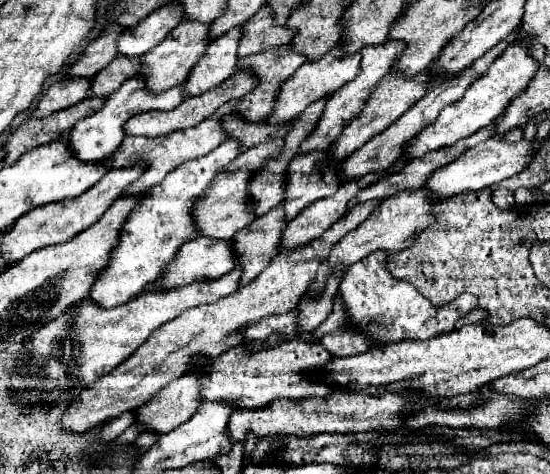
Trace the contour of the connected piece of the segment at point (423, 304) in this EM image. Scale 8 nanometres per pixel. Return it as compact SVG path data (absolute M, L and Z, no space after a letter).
M375 251L371 253L371 257L365 257L363 261L357 261L355 265L351 265L339 289L345 305L347 323L353 327L355 333L365 335L369 349L379 349L387 343L405 341L405 339L425 341L425 339L449 333L455 329L455 323L459 319L469 315L473 309L477 309L477 297L471 297L471 293L461 293L455 301L443 307L431 305L431 301L427 301L415 289L415 285L391 275L387 267L385 251Z

